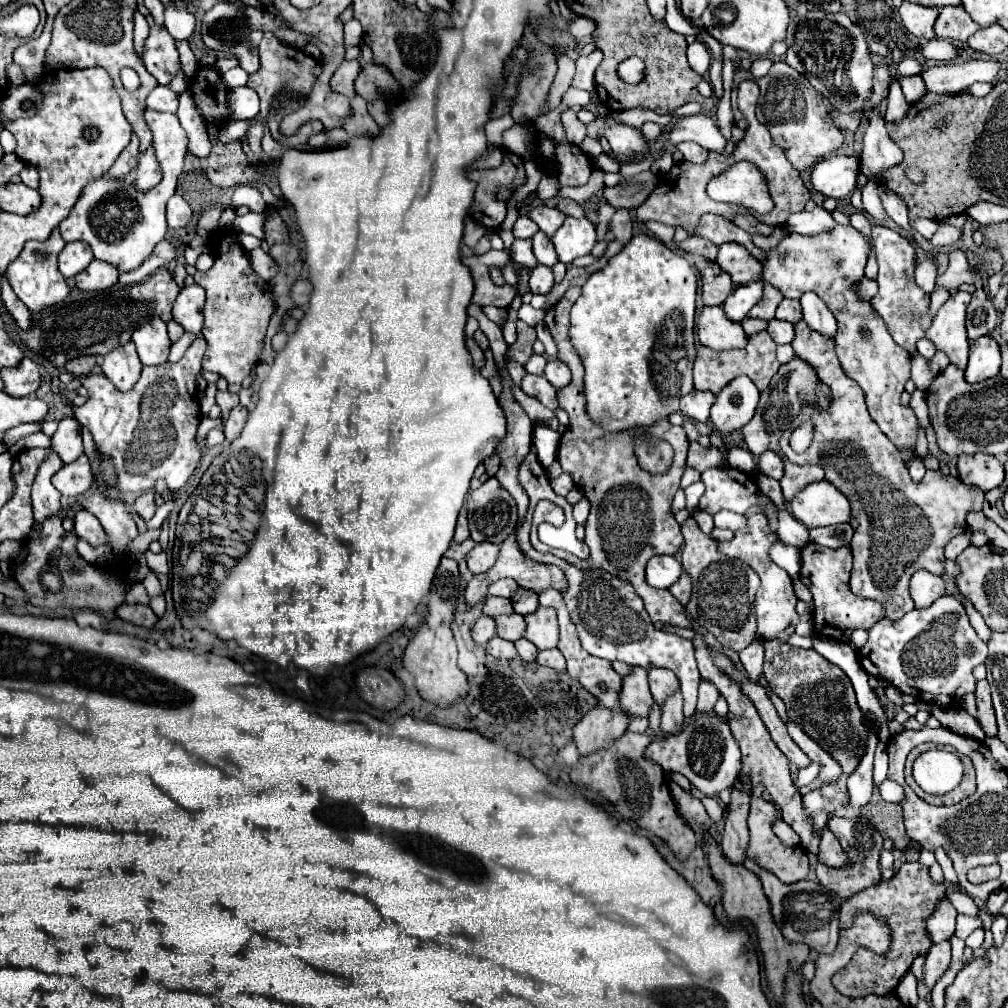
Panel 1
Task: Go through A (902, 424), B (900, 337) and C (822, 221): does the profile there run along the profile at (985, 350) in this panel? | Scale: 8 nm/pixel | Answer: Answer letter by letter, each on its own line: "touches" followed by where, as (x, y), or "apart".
A: apart
B: apart
C: apart

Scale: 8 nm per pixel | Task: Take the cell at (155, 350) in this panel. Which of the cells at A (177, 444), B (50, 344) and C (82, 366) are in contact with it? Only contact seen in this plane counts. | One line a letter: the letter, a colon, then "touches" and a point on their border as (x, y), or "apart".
A: touches (155, 365)
B: touches (146, 323)
C: apart

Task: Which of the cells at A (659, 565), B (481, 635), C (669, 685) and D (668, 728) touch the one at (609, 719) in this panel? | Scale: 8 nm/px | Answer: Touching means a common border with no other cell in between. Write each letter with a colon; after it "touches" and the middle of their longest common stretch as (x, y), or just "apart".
A: apart
B: apart
C: apart
D: apart

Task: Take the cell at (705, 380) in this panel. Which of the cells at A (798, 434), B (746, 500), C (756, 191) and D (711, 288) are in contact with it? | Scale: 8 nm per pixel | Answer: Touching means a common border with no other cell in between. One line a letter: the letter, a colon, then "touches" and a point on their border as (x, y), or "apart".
A: apart
B: apart
C: apart
D: apart

